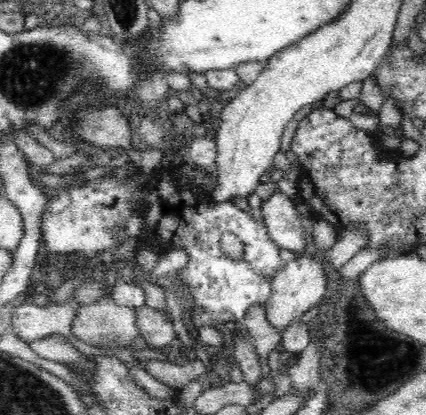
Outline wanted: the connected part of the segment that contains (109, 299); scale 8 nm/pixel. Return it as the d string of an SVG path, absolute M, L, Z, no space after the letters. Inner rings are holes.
M104 295L89 305L79 308L76 318L72 320L72 334L76 335L82 342L104 347L130 347L146 349L142 335L136 326L136 308L132 306L119 306L112 295Z

